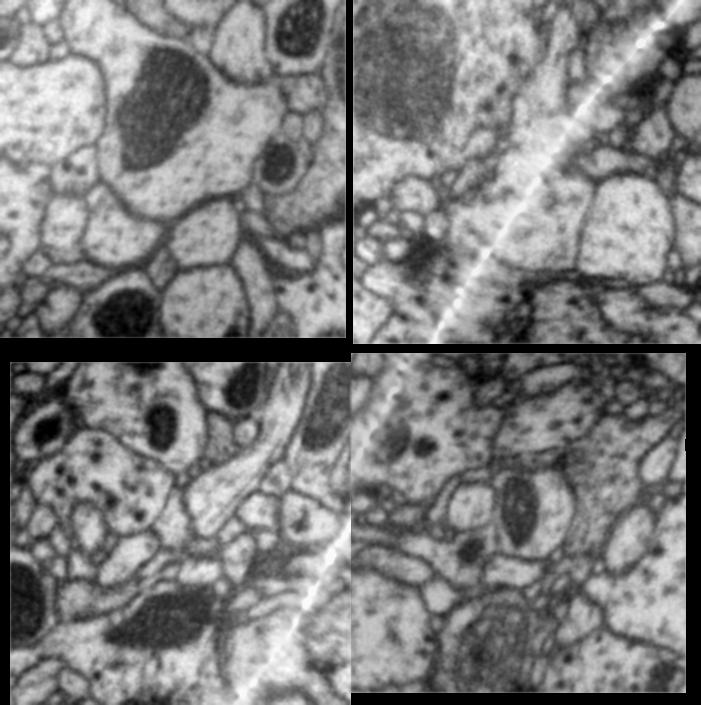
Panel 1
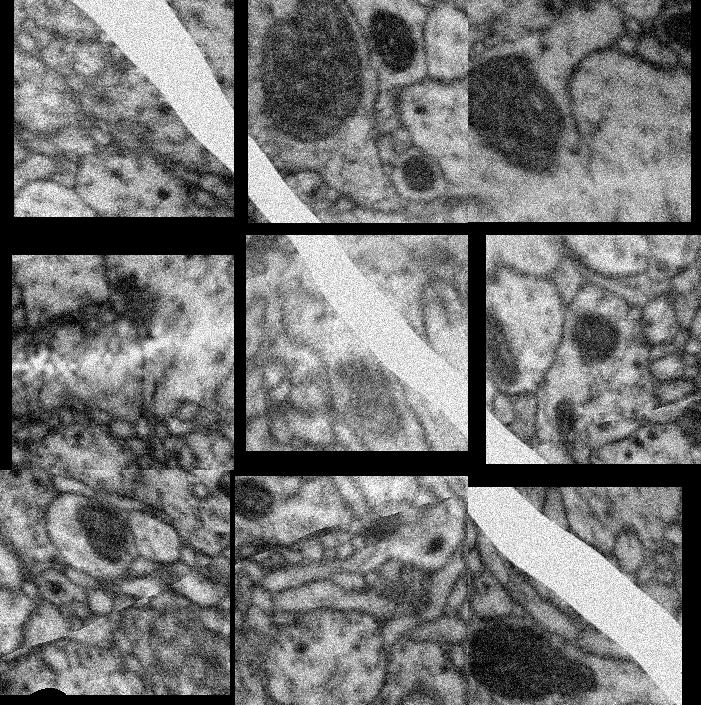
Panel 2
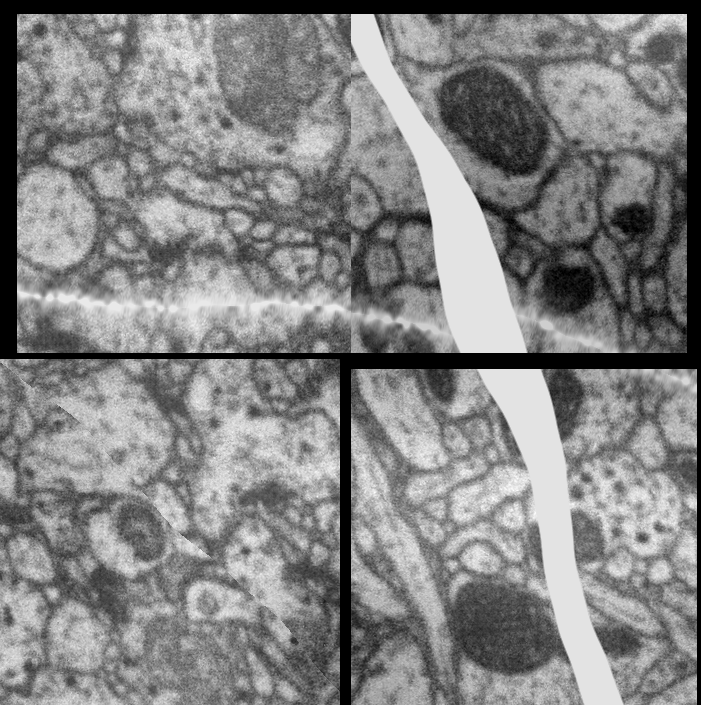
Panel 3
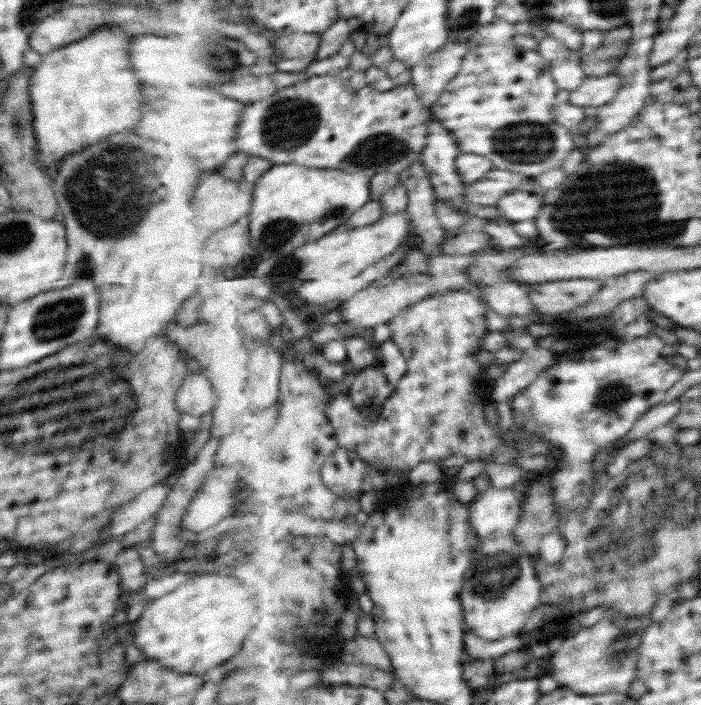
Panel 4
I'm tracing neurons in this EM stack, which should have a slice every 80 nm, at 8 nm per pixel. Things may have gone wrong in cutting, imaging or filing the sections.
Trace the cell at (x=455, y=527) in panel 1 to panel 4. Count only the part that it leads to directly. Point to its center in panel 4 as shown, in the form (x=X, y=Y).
(x=491, y=513)

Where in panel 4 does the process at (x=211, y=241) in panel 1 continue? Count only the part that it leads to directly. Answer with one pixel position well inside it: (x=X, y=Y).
(x=221, y=204)

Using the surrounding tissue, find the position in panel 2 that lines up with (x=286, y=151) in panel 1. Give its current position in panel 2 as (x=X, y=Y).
(x=412, y=158)

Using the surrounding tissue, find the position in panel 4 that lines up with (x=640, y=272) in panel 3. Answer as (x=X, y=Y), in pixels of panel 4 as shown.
(x=289, y=57)

